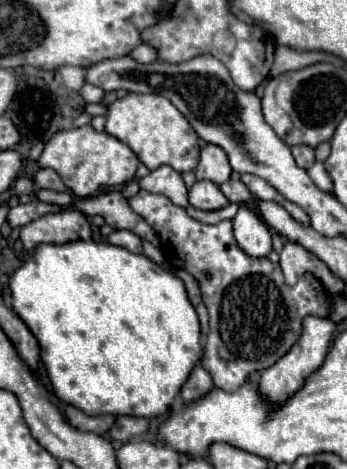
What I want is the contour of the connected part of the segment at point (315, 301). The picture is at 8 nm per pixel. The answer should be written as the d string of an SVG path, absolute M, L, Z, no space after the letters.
M139 191L135 197L129 199L129 205L135 213L139 213L157 233L159 241L161 241L161 251L165 255L165 259L179 269L189 271L201 285L201 295L203 295L203 303L207 305L209 311L209 333L207 333L207 343L205 343L205 351L203 351L203 367L211 373L213 383L219 389L229 389L235 391L239 387L221 387L221 359L223 369L229 371L229 367L233 367L233 381L229 383L243 383L251 373L255 371L265 371L267 367L275 365L275 361L279 361L289 349L291 345L295 345L295 341L301 337L301 329L303 329L303 319L307 315L317 315L317 317L329 317L331 307L327 303L329 293L323 287L321 279L317 279L313 273L303 273L299 277L299 281L291 287L283 281L283 273L281 267L277 263L271 263L267 257L251 257L247 253L243 253L243 249L239 249L235 237L233 237L233 223L231 221L221 221L217 225L207 225L201 221L195 221L193 217L187 215L187 211L179 205L173 205L167 197L163 197L161 193L147 193L147 191Z

